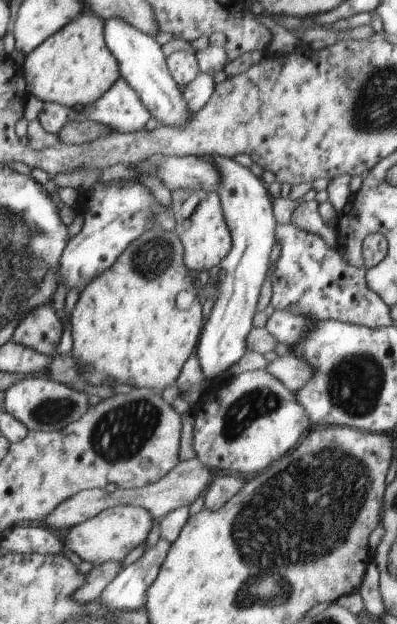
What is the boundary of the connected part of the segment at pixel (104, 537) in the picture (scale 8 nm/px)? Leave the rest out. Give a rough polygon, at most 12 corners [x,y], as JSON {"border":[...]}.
{"border":[[112,506],[73,526],[64,548],[94,565],[122,562],[155,520]]}

